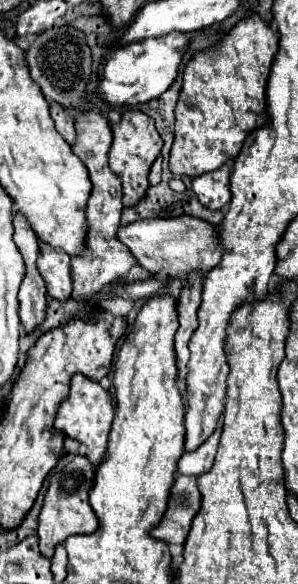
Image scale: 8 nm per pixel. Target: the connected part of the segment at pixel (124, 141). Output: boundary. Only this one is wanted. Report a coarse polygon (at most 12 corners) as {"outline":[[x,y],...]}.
{"outline":[[126,111],[112,125],[110,169],[122,201],[144,199],[162,137],[154,119]]}

